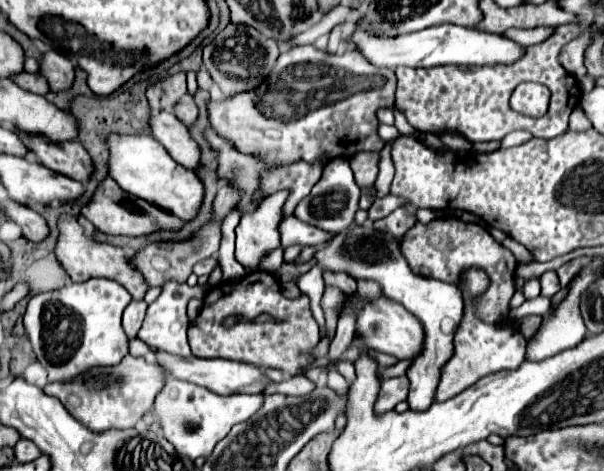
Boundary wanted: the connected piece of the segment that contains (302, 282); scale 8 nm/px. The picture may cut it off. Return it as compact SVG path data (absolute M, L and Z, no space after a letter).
M315 266L311 268L309 272L305 272L303 276L297 278L297 286L303 294L307 294L311 298L311 312L313 312L313 318L315 318L319 325L320 338L325 335L325 318L323 318L323 310L319 306L321 302L321 296L323 296L323 290L325 290L325 284L323 284L323 278L321 278L321 268Z

